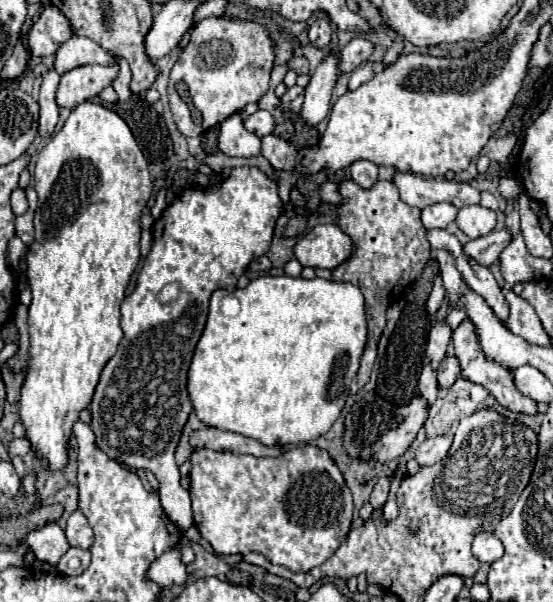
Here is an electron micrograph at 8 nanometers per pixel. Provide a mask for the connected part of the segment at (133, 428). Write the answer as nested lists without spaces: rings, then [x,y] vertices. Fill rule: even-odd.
[[[244,166],[244,168],[232,168],[230,176],[224,178],[222,182],[216,182],[214,186],[210,188],[196,188],[196,186],[188,186],[184,188],[180,194],[176,194],[176,198],[166,206],[166,210],[162,212],[162,216],[154,222],[152,226],[152,248],[148,252],[148,256],[144,258],[144,264],[142,264],[142,270],[138,274],[138,284],[134,288],[132,294],[128,294],[124,300],[122,300],[122,330],[124,330],[124,338],[120,340],[120,346],[118,346],[118,352],[108,360],[108,364],[104,366],[102,370],[102,376],[100,376],[100,382],[96,386],[96,392],[94,392],[94,398],[92,398],[92,404],[90,404],[90,412],[92,412],[92,428],[94,428],[94,434],[96,434],[96,442],[98,446],[114,460],[138,470],[152,470],[160,482],[160,492],[164,494],[164,502],[162,502],[162,508],[164,512],[168,514],[168,518],[182,530],[190,528],[192,526],[192,506],[190,506],[190,494],[188,490],[184,490],[180,486],[180,472],[178,472],[178,466],[174,462],[174,450],[176,450],[176,444],[180,440],[180,432],[188,420],[188,414],[192,412],[192,404],[188,402],[188,390],[186,390],[186,382],[188,382],[188,366],[190,366],[190,360],[192,360],[192,354],[194,354],[194,348],[196,348],[196,342],[204,330],[204,324],[206,324],[206,316],[208,316],[208,302],[210,302],[210,296],[214,290],[218,288],[226,288],[226,290],[234,290],[236,288],[236,282],[238,278],[246,272],[248,264],[266,254],[268,248],[270,248],[270,242],[272,242],[272,234],[274,234],[274,226],[276,226],[276,220],[278,216],[282,214],[282,200],[278,196],[278,184],[268,178],[262,170],[254,168],[254,166]],[[168,284],[168,298],[164,300],[162,298],[162,288]]]

